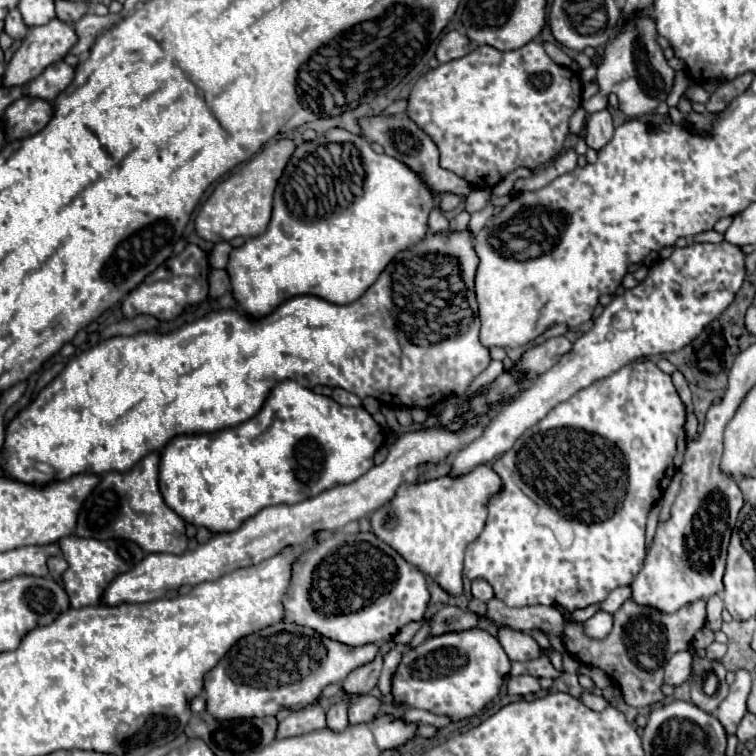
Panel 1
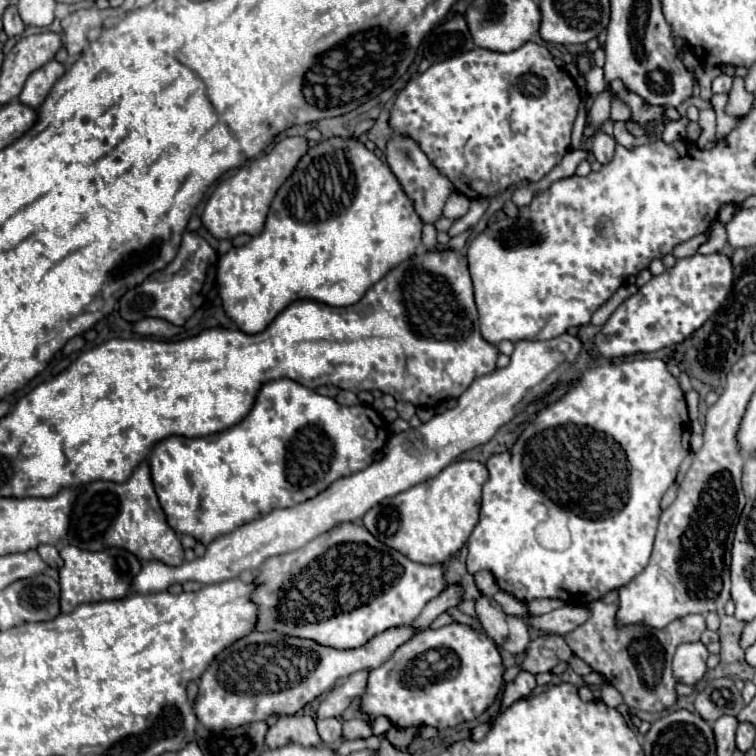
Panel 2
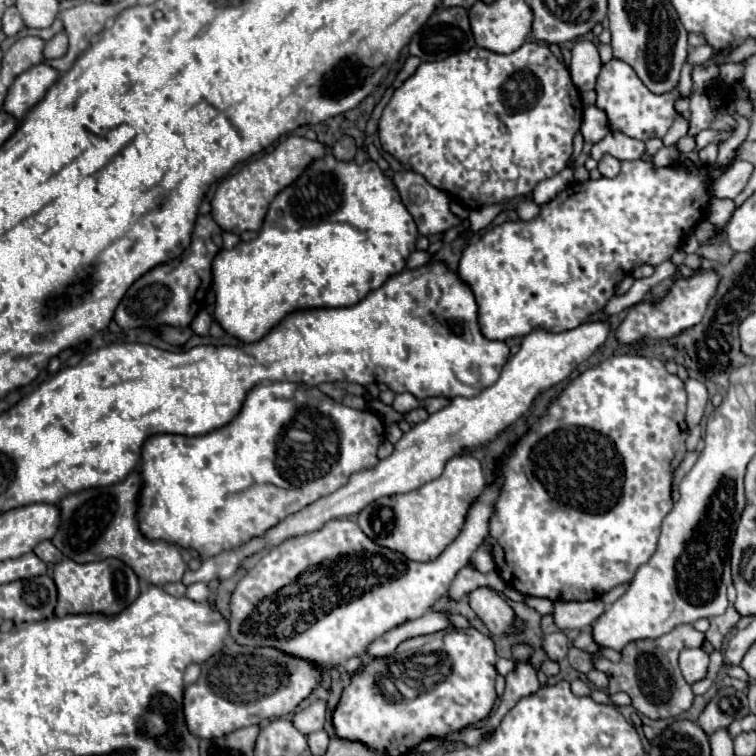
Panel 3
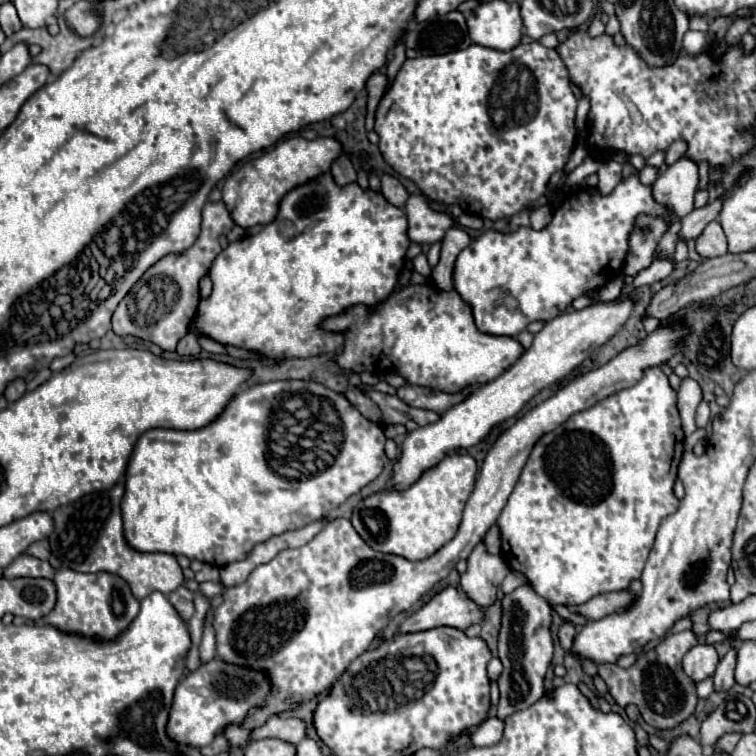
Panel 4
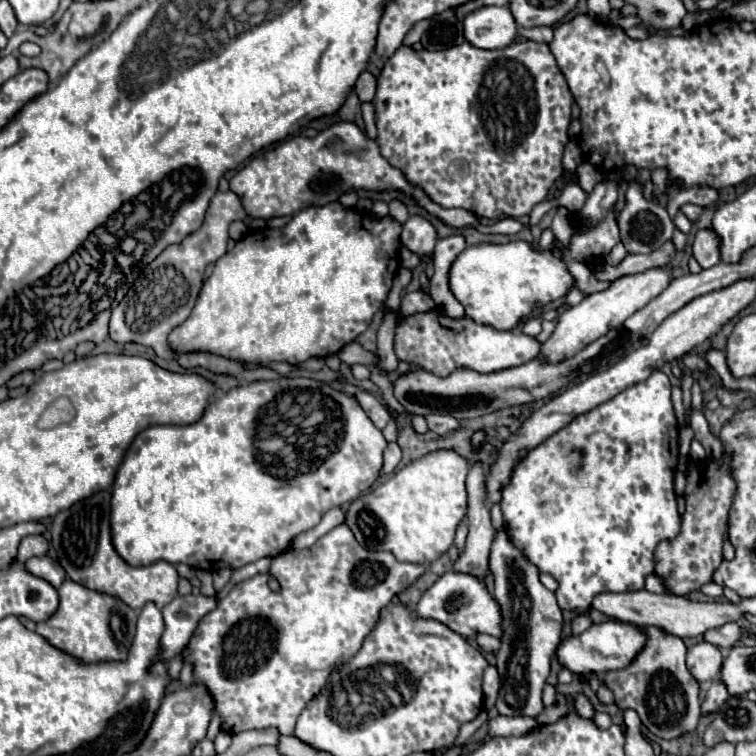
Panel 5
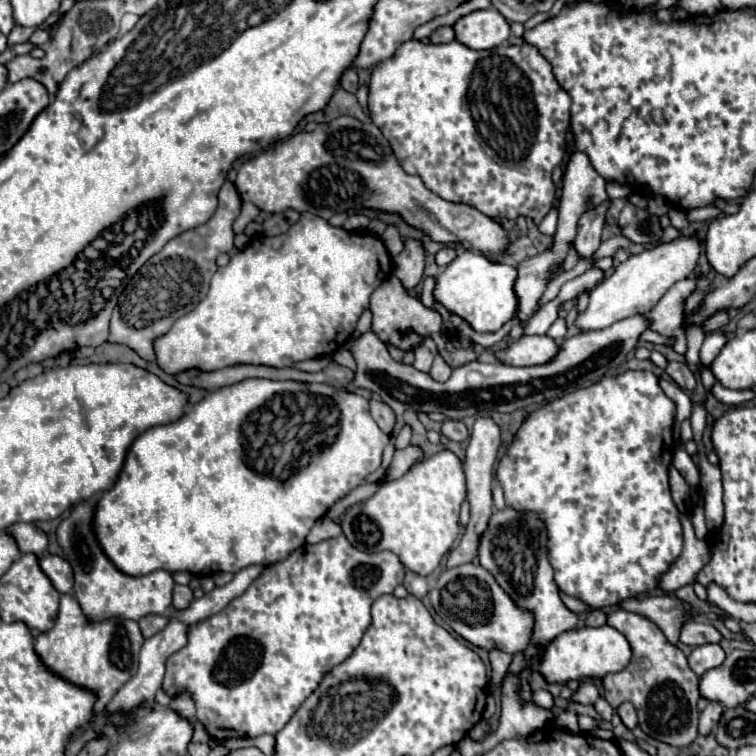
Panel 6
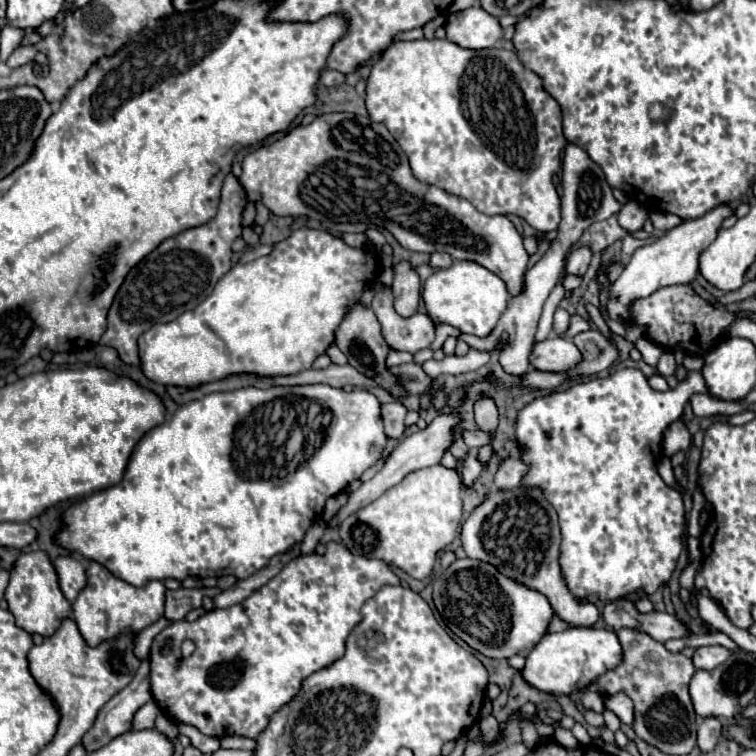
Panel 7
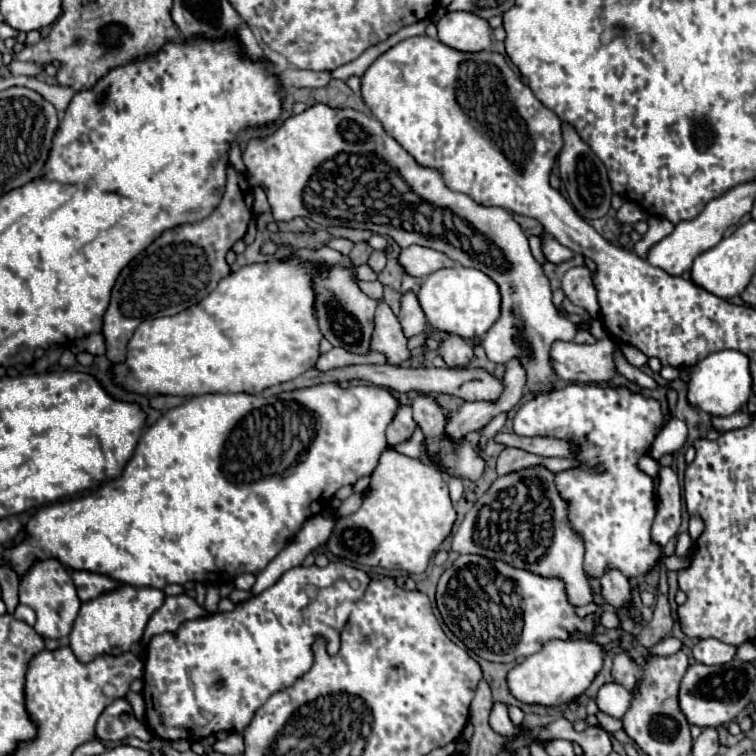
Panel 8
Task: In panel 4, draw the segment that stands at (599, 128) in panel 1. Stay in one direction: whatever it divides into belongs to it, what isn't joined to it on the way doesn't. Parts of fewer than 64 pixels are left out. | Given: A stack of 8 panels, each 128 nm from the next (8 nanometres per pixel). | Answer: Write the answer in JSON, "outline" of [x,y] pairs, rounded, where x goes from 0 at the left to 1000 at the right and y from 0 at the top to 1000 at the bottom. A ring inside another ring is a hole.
{"outline":[[[804,212],[799,217],[794,217],[794,225],[791,225],[791,251],[796,259],[804,259],[810,257],[810,251],[823,241],[823,217],[815,214],[815,212]]]}

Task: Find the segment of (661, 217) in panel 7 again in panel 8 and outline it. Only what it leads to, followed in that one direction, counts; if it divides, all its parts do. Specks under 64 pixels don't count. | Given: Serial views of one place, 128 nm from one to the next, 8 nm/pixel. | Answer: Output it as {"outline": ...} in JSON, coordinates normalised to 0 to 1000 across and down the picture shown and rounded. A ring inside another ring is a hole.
{"outline":[[[860,286],[857,296],[860,296],[860,304],[839,323],[839,336],[844,336],[847,341],[854,341],[857,331],[892,304],[892,296],[886,296],[881,288],[870,288],[870,286]]]}

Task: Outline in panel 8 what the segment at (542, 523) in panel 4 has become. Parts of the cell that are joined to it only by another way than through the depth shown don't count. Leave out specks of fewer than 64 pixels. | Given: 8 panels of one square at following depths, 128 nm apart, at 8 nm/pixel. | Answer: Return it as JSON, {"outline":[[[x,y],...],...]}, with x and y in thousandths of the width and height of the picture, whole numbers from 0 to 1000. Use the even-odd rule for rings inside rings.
{"outline":[[[757,508],[730,519],[728,524],[709,524],[693,529],[680,550],[680,571],[685,577],[733,577],[733,579],[754,579],[767,585],[765,608],[770,608],[772,622],[738,624],[735,640],[743,651],[743,659],[751,661],[754,690],[757,698],[765,701],[772,712],[775,733],[772,733],[772,754],[783,765],[794,765],[804,749],[820,751],[831,765],[854,759],[873,738],[873,725],[860,714],[860,696],[868,680],[868,653],[865,635],[841,619],[841,608],[854,601],[865,577],[876,563],[876,545],[868,529],[857,529],[849,521],[836,521],[828,513],[812,516],[804,511],[788,508]],[[783,614],[799,614],[802,627],[783,627],[775,622]]]}

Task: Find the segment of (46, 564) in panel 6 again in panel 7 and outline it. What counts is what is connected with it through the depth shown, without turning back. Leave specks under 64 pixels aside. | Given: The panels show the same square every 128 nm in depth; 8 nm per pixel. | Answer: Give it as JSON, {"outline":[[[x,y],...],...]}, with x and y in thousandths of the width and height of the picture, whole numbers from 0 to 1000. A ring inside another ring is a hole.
{"outline":[[[82,735],[77,741],[71,741],[71,751],[77,757],[79,765],[79,778],[85,783],[85,788],[98,796],[103,791],[103,786],[114,778],[116,772],[116,762],[114,762],[114,743],[108,738],[98,738],[98,735]]]}

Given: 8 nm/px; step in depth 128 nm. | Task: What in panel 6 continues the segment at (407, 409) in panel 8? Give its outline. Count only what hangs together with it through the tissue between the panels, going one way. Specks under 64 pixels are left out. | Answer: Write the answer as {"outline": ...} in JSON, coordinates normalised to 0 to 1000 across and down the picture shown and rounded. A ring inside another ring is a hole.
{"outline":[[[489,529],[489,545],[492,545],[497,561],[505,566],[505,571],[519,574],[521,563],[524,563],[521,542],[513,534],[508,534],[505,529]]]}

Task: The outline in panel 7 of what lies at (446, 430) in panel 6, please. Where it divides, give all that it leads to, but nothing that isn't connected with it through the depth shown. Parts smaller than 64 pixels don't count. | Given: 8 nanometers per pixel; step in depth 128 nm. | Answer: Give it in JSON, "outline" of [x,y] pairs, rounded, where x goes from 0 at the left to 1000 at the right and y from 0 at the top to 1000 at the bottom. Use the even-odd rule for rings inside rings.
{"outline":[[[611,569],[611,579],[622,593],[635,593],[635,590],[648,587],[653,582],[653,574],[651,571],[638,571],[638,569],[630,569],[630,571]]]}

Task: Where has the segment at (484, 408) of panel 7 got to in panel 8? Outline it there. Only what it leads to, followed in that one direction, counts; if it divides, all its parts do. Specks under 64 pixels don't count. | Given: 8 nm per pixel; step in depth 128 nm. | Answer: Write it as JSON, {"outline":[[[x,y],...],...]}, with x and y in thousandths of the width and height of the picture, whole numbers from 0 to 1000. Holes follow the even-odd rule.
{"outline":[[[481,481],[481,484],[458,484],[458,487],[444,487],[444,489],[434,489],[434,492],[423,492],[418,487],[405,489],[399,497],[394,497],[392,503],[384,503],[378,508],[354,513],[349,521],[368,521],[368,519],[378,519],[378,516],[394,516],[394,513],[407,513],[407,511],[418,511],[426,505],[447,505],[447,503],[468,503],[468,500],[479,500],[487,503],[497,511],[508,511],[524,519],[561,519],[561,521],[601,521],[608,524],[616,532],[627,532],[627,529],[656,529],[664,521],[664,503],[656,500],[653,495],[643,492],[640,487],[534,487],[534,484],[497,484],[497,481]]]}

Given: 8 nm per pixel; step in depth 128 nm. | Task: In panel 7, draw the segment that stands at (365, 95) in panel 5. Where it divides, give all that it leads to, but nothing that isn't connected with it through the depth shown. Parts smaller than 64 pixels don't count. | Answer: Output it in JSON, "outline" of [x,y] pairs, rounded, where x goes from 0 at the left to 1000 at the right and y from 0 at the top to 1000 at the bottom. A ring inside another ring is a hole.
{"outline":[[[426,93],[423,95],[423,111],[429,114],[450,114],[455,108],[455,98],[444,95],[444,93]]]}

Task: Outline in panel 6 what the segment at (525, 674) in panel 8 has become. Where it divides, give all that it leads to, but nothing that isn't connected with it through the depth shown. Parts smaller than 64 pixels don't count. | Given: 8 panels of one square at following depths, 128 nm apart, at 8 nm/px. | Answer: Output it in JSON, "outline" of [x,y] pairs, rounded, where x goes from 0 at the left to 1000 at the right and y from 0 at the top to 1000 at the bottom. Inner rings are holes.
{"outline":[[[810,828],[794,831],[762,831],[738,839],[720,860],[712,876],[712,889],[722,897],[725,905],[751,905],[754,899],[772,902],[780,897],[796,897],[807,889],[820,889],[833,876],[833,852],[831,847]]]}

